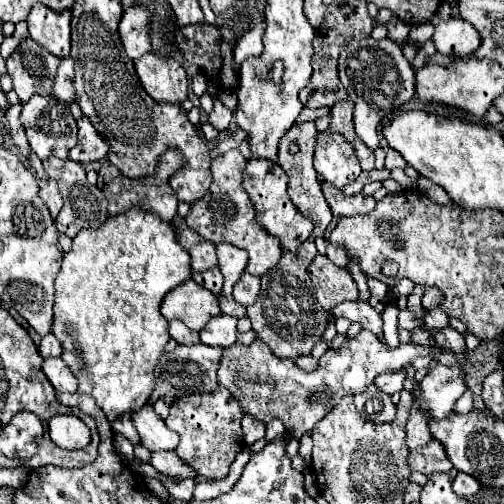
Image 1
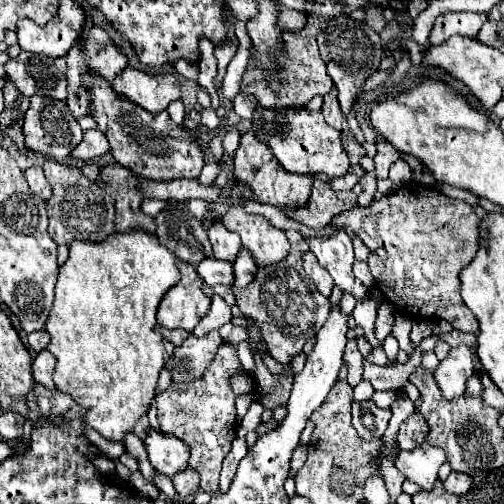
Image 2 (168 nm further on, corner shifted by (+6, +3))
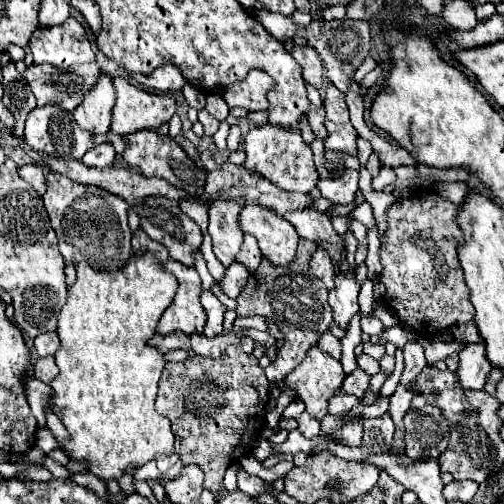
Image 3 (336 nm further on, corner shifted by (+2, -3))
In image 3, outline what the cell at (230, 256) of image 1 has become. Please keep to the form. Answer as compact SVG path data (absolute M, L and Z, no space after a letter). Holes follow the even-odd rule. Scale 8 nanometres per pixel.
M216 199L210 205L210 225L208 233L212 237L214 253L222 261L224 267L234 263L238 255L238 247L242 245L242 231L238 225L238 213L244 207L242 199Z

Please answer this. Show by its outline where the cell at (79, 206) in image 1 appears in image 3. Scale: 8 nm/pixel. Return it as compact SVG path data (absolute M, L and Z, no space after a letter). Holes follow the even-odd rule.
M50 171L46 175L46 193L42 195L52 229L60 239L60 253L70 265L88 263L98 271L118 271L132 257L132 231L128 227L128 203L94 185L80 185L64 175Z

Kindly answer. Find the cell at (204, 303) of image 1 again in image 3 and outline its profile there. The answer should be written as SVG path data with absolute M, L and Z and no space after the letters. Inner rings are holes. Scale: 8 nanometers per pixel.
M174 259L164 263L164 269L172 273L178 279L178 291L174 295L174 301L168 305L164 315L158 321L156 333L166 335L172 331L182 331L186 335L192 333L202 333L206 315L200 305L200 277L194 267L186 267Z

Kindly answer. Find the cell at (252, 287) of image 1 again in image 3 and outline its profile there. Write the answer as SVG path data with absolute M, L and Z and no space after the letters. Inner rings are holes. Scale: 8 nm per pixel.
M244 235L244 241L242 241L242 247L240 247L240 253L238 253L236 261L246 265L246 269L250 273L254 273L254 269L260 263L260 259L262 259L262 253L258 249L258 243L256 243L254 235Z

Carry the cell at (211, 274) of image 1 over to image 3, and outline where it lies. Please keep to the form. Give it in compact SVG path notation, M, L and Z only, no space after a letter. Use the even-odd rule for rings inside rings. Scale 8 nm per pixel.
M234 261L234 263L226 269L226 273L224 273L222 281L220 281L220 285L222 285L224 293L226 293L228 297L236 299L236 297L240 295L242 287L246 285L248 275L250 275L250 273L248 273L248 269L246 269L242 263L236 263L236 261Z

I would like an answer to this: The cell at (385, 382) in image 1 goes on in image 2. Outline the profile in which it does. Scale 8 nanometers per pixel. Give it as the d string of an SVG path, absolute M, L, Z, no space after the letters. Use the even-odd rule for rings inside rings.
M360 381L358 387L354 387L354 399L356 399L356 401L362 401L362 399L366 401L366 399L370 399L370 397L374 395L374 391L376 391L376 389L372 387L370 381Z

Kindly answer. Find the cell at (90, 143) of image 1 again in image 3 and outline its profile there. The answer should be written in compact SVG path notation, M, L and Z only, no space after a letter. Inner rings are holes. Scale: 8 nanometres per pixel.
M102 143L90 151L86 151L86 155L82 157L82 163L88 167L110 167L116 159L116 151L110 143Z

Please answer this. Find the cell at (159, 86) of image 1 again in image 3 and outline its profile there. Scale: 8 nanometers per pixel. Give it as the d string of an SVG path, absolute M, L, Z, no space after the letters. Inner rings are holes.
M116 77L112 83L116 89L116 103L112 107L112 123L110 123L112 133L132 135L132 133L142 131L142 129L158 129L162 123L168 123L176 111L174 97L148 93L148 91L132 85L126 77Z

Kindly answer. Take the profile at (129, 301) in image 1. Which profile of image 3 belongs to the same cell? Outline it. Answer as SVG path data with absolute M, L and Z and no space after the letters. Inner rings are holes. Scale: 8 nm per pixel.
M150 253L132 257L130 263L128 263L122 271L104 271L104 273L100 273L100 271L94 271L88 263L80 263L80 265L76 267L76 271L78 271L78 279L76 279L76 283L68 289L68 301L66 301L66 305L62 307L60 319L58 319L58 335L60 335L62 345L60 345L60 349L56 351L56 365L58 365L60 373L58 373L58 375L54 377L54 381L50 383L50 387L52 387L50 407L52 407L52 411L60 417L60 421L64 423L64 427L66 427L68 433L70 433L68 439L58 441L58 445L66 451L66 455L70 457L70 461L72 461L72 463L82 463L82 461L84 461L84 463L88 465L88 473L96 475L96 477L102 479L102 481L110 481L110 479L116 479L116 481L118 481L128 469L138 469L138 467L142 467L142 465L146 465L146 463L150 463L150 461L156 461L158 457L166 457L166 455L172 455L172 453L174 453L174 433L172 433L172 429L170 429L170 421L168 421L164 415L160 415L160 413L156 411L156 407L154 407L156 393L158 393L158 381L160 381L160 375L162 375L162 371L164 371L166 361L164 361L164 357L162 357L160 351L154 351L152 347L146 347L146 339L150 339L150 335L154 335L156 323L158 323L158 319L162 317L162 313L166 311L166 307L170 305L170 301L172 301L172 297L174 297L174 291L176 291L176 287L178 287L178 281L176 281L170 273L162 271L162 265L160 265Z

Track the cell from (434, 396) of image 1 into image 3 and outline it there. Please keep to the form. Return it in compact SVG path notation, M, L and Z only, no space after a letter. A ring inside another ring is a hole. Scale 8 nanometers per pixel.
M482 341L468 343L466 349L460 353L460 367L456 371L462 387L484 389L490 371L492 363L486 359L486 345Z

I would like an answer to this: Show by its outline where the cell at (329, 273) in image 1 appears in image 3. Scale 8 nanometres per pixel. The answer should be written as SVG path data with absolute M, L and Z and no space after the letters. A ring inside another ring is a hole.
M318 247L310 259L310 273L316 275L318 279L322 279L326 289L334 287L334 265L332 265L330 255L322 247Z

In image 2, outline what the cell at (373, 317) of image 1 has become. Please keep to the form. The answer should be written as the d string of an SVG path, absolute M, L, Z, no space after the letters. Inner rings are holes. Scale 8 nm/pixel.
M346 231L334 233L330 237L316 237L306 239L312 253L316 255L318 263L332 275L336 281L336 287L342 289L342 293L354 295L358 303L362 303L368 295L368 289L358 281L352 273L354 265L354 251L352 251L352 239Z

